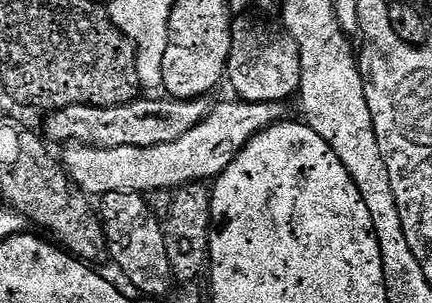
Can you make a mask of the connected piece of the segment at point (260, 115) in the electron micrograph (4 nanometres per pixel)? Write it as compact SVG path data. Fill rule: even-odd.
M234 102L219 103L216 107L214 104L204 119L185 133L185 137L177 137L177 141L165 145L121 149L64 146L61 166L72 184L88 197L102 197L109 193L170 192L184 183L214 180L256 133L284 118L283 103Z

